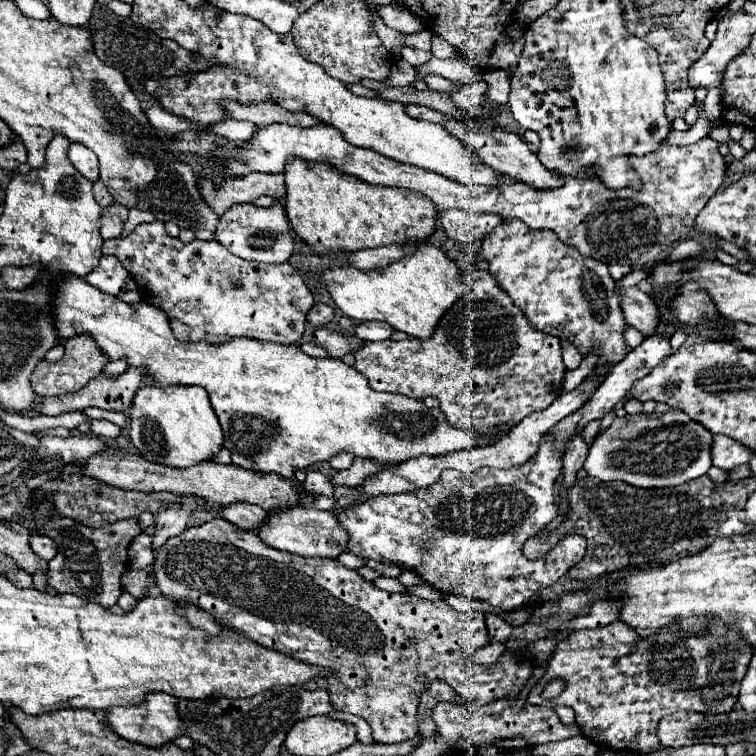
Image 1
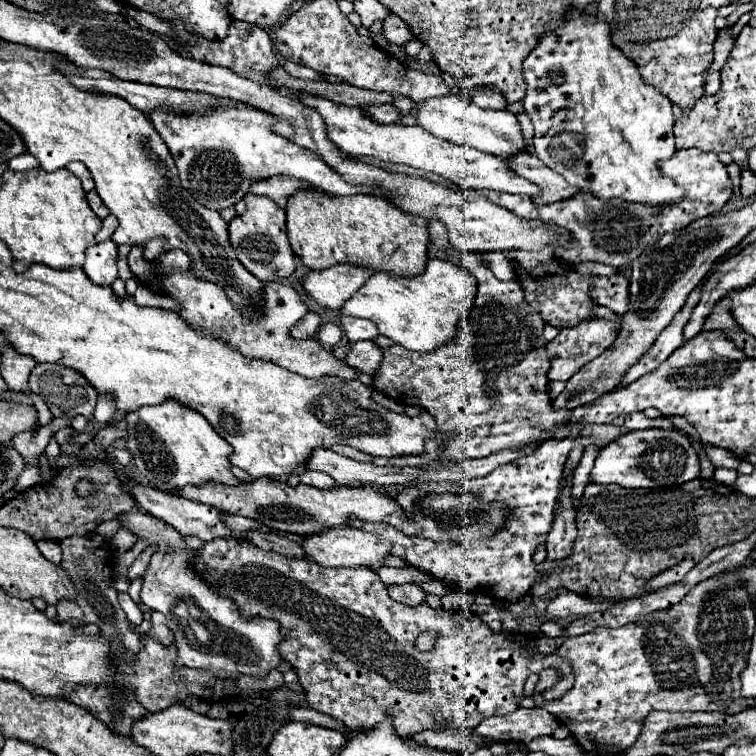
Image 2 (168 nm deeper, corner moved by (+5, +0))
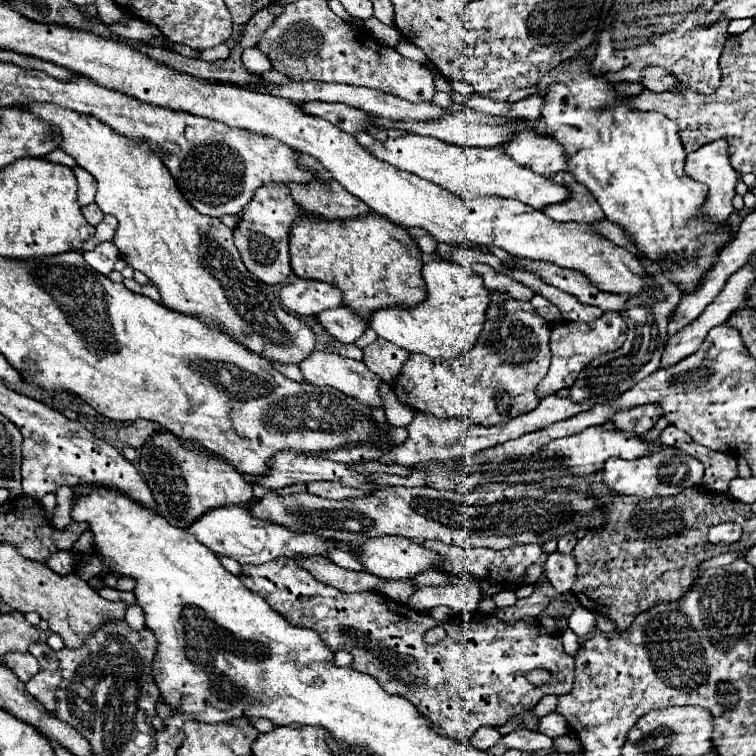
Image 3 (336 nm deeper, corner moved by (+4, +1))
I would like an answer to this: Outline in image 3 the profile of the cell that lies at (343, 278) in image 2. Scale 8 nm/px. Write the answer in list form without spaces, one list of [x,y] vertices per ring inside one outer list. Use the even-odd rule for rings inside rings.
[[[295,279],[293,283],[289,283],[281,289],[279,297],[281,297],[281,305],[285,309],[289,309],[291,313],[299,313],[299,315],[319,315],[321,311],[343,305],[343,293],[337,285],[325,283],[325,281],[313,281],[313,279]]]

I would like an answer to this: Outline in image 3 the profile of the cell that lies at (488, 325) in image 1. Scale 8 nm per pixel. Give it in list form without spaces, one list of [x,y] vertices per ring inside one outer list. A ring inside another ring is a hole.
[[[505,293],[501,303],[491,299],[487,307],[485,329],[489,327],[493,329],[491,335],[479,337],[471,351],[455,359],[409,355],[393,383],[397,399],[413,411],[429,413],[439,419],[455,417],[487,427],[505,425],[513,417],[533,411],[539,403],[537,385],[547,375],[551,363],[549,323],[529,301],[519,301]]]

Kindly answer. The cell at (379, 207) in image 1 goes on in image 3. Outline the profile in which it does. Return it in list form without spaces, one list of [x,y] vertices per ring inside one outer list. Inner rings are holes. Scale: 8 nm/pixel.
[[[371,211],[341,221],[327,221],[315,215],[301,215],[299,221],[291,225],[289,243],[291,243],[291,267],[295,275],[303,279],[335,283],[343,291],[345,297],[343,303],[355,309],[363,319],[369,319],[369,315],[379,307],[417,305],[425,299],[425,281],[421,275],[421,267],[423,267],[421,249],[415,245],[413,237],[407,233],[405,227],[395,225],[383,215]]]

